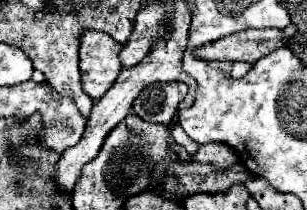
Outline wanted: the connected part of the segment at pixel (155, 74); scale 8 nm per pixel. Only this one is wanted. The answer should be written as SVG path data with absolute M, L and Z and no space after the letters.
M180 16L180 18L174 18L172 22L172 28L170 32L164 36L164 40L156 42L152 52L140 62L136 64L134 68L128 68L128 70L122 70L118 80L114 82L114 86L98 100L94 102L92 106L92 112L90 112L90 118L88 118L88 124L86 124L86 130L80 138L80 142L72 148L66 148L64 154L60 156L58 160L58 168L56 168L56 184L64 190L72 190L76 180L80 178L80 170L86 162L94 160L98 156L98 150L106 138L106 134L118 124L122 122L130 112L132 112L132 102L136 100L136 96L140 94L140 90L152 82L170 82L170 80L180 80L180 82L186 82L188 86L194 84L194 80L190 76L186 76L182 72L182 54L186 50L186 40L188 40L188 28L190 28L190 18L186 16Z

